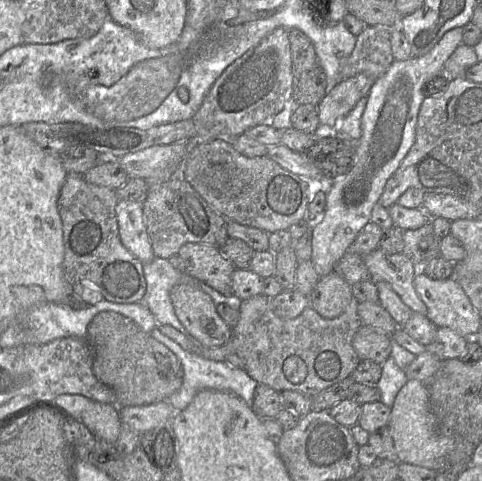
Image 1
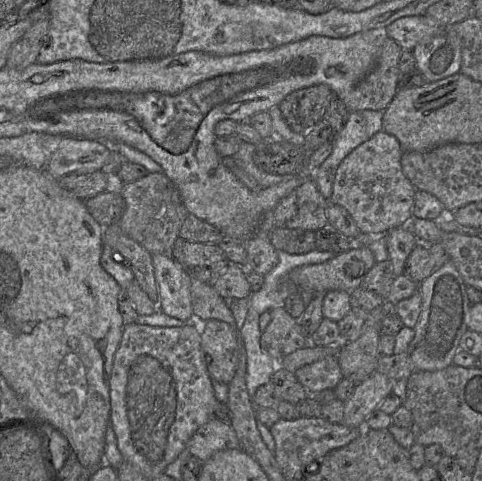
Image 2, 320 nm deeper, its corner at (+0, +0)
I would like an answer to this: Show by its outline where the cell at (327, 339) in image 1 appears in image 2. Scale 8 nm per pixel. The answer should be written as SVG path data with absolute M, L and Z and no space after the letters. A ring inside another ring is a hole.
M328 356L306 364L298 368L294 374L309 393L334 389L344 377L336 356Z

